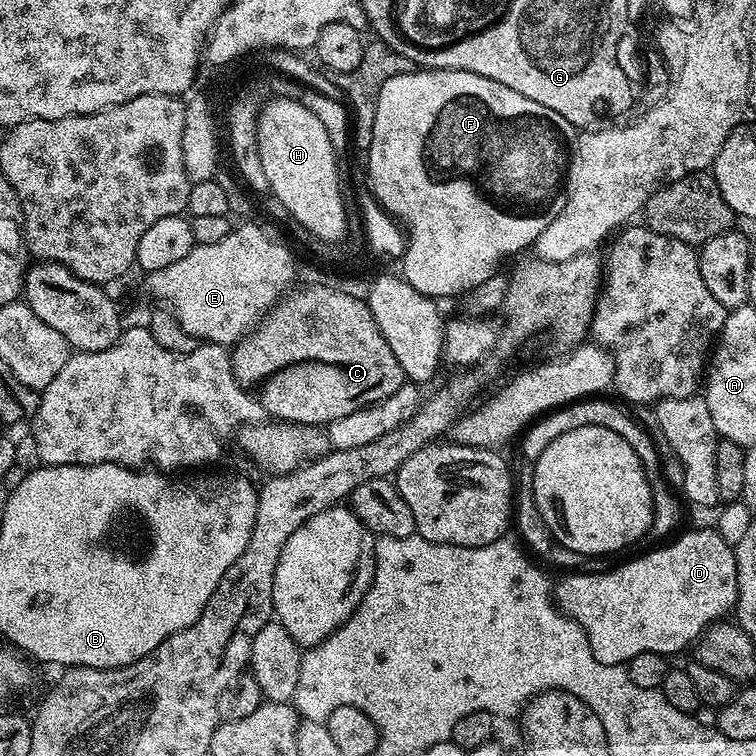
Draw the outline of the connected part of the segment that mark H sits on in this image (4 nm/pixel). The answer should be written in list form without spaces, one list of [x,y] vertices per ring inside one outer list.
[[[297,102],[263,105],[257,118],[257,154],[265,168],[271,195],[288,208],[288,215],[324,241],[345,239],[342,194],[337,191],[337,153],[329,149],[326,130]]]

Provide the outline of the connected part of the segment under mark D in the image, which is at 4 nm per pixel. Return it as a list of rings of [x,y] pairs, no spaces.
[[[693,527],[687,531],[681,531],[671,542],[653,547],[648,550],[652,552],[637,560],[628,560],[625,564],[618,565],[613,572],[605,570],[568,574],[565,575],[568,576],[565,580],[555,581],[556,607],[588,635],[590,650],[598,662],[624,666],[630,658],[634,658],[634,654],[647,652],[672,658],[675,652],[680,652],[683,648],[692,648],[712,624],[723,621],[735,609],[738,578],[733,545],[726,543],[715,527]]]

